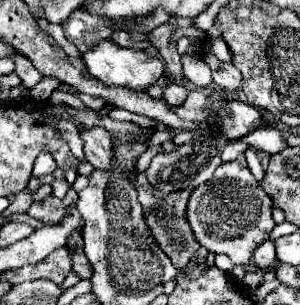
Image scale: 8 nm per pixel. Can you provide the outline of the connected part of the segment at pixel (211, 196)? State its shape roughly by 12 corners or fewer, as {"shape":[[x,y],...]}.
{"shape":[[243,155],[191,191],[201,247],[249,263],[275,227]]}

